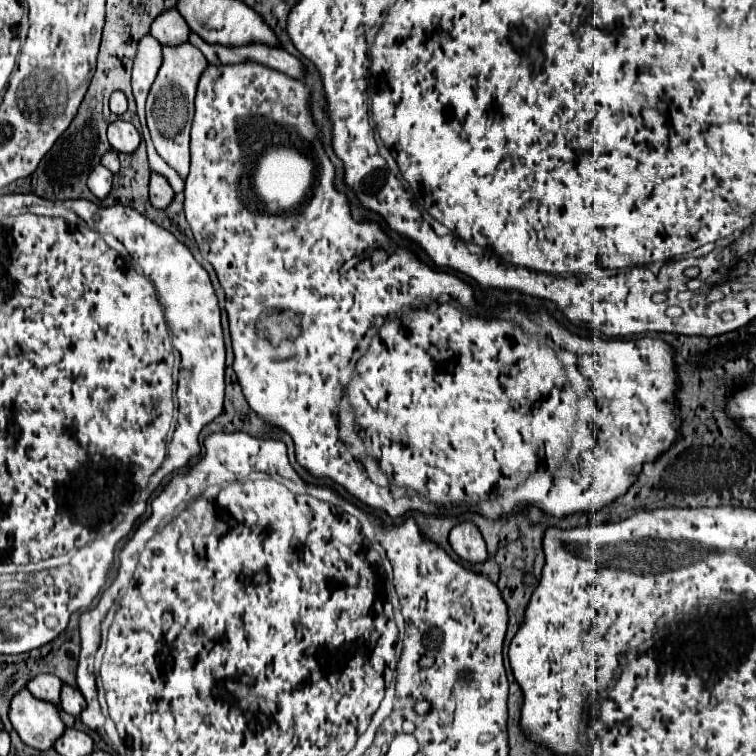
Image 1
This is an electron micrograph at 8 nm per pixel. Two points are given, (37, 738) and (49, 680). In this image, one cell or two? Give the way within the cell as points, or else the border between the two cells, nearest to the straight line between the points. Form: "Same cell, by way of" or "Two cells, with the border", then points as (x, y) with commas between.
Two cells, with the border (26, 688), (35, 697), (37, 697), (37, 699), (40, 699), (41, 701), (47, 701), (48, 704), (53, 704), (58, 710), (60, 710)

